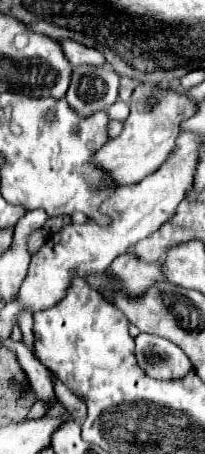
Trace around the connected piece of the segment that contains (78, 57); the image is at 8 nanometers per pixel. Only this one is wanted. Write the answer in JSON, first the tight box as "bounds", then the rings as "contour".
{"bounds":[60,39,106,67],"contour":[[[62,39],[60,45],[62,45],[68,61],[74,67],[78,67],[78,65],[94,65],[94,67],[106,65],[106,59],[98,49],[90,49],[90,47],[86,47],[82,43],[76,43],[72,39]]]}

